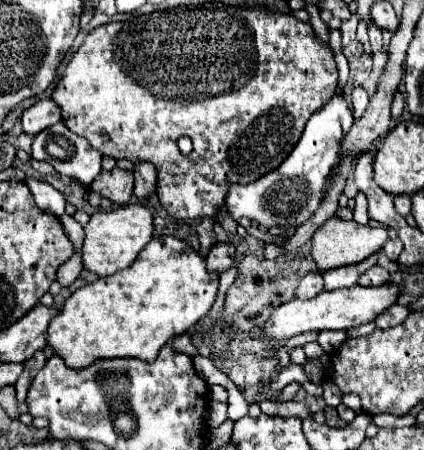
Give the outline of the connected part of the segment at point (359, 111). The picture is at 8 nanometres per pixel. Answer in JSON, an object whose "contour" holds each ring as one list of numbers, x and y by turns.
{"contour":[[357,87,357,89,353,91,353,117,355,117,355,119,361,119,361,115,363,115,365,109,367,109,367,103,369,103,367,91,365,91,363,87]]}

